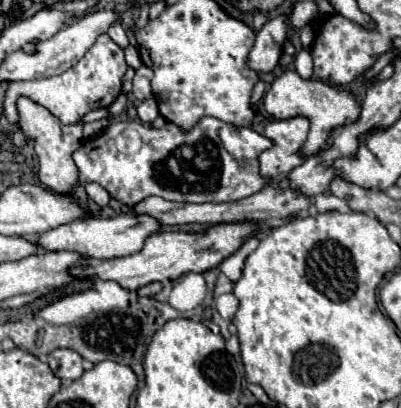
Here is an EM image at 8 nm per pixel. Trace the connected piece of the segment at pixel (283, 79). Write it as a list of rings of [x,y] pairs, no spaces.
[[[288,69],[278,79],[274,79],[272,87],[264,95],[264,107],[274,119],[292,119],[292,117],[306,117],[310,121],[310,131],[306,143],[300,147],[302,157],[318,155],[324,149],[332,147],[332,137],[338,129],[346,127],[348,123],[356,123],[360,119],[362,105],[352,91],[334,87],[320,79],[302,79],[296,71]]]

